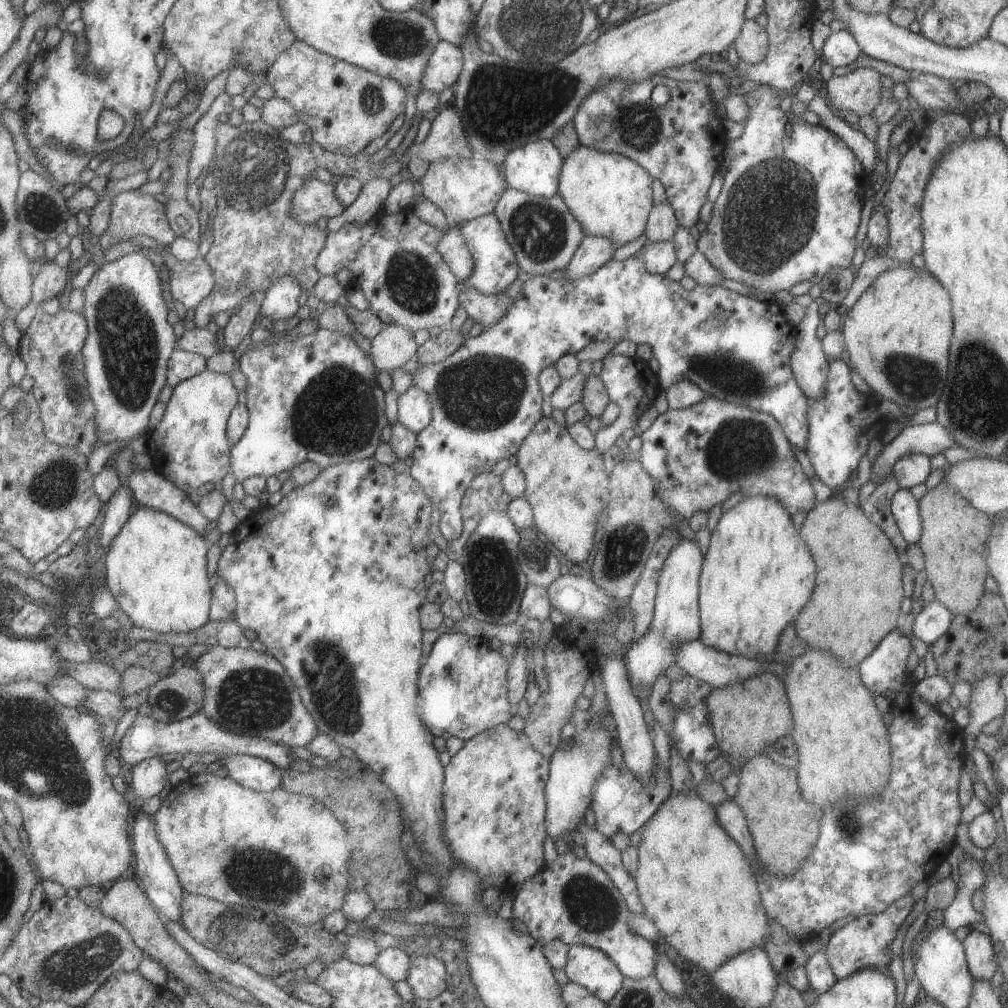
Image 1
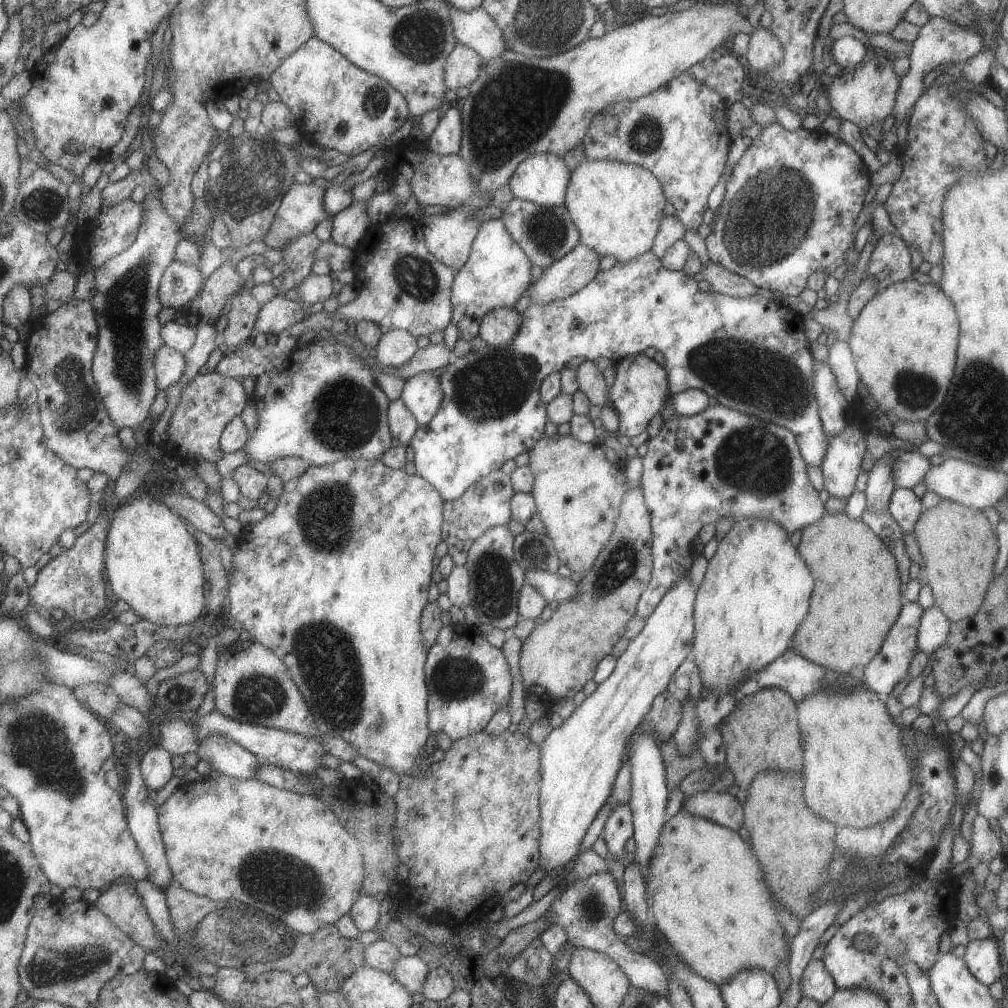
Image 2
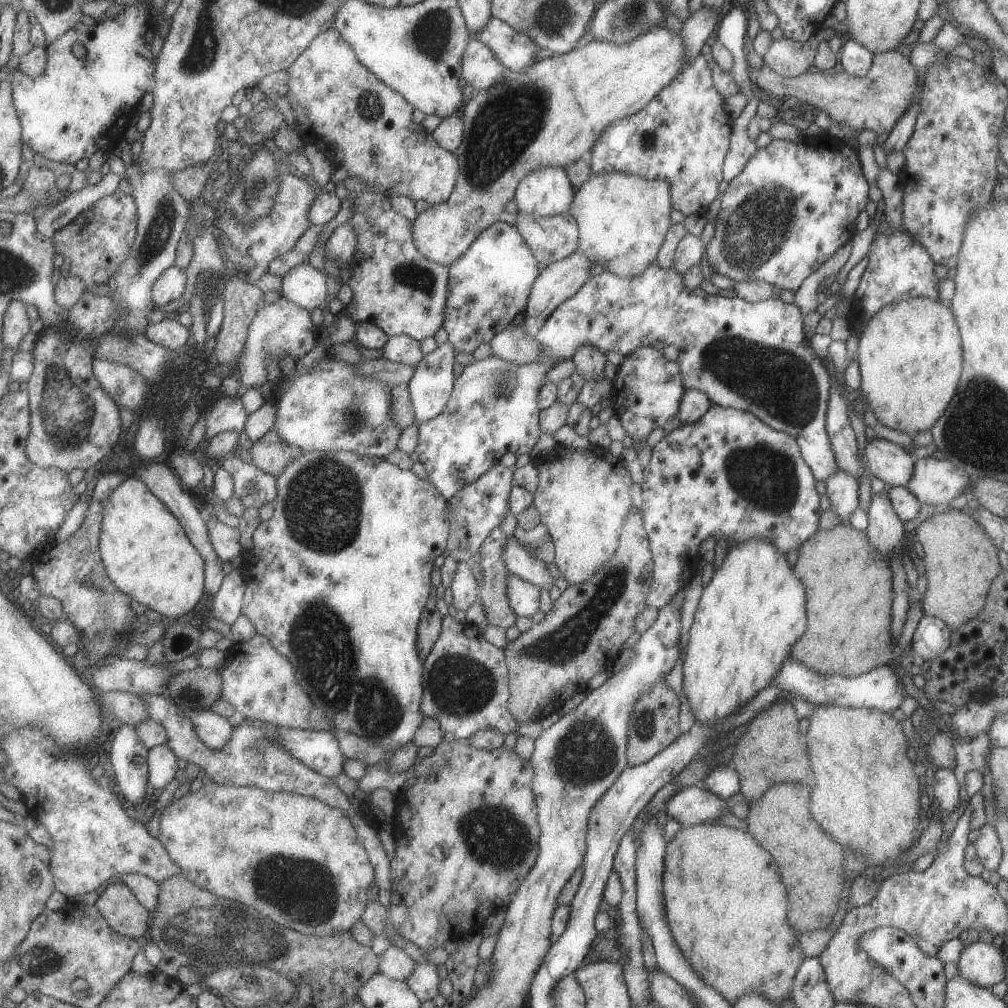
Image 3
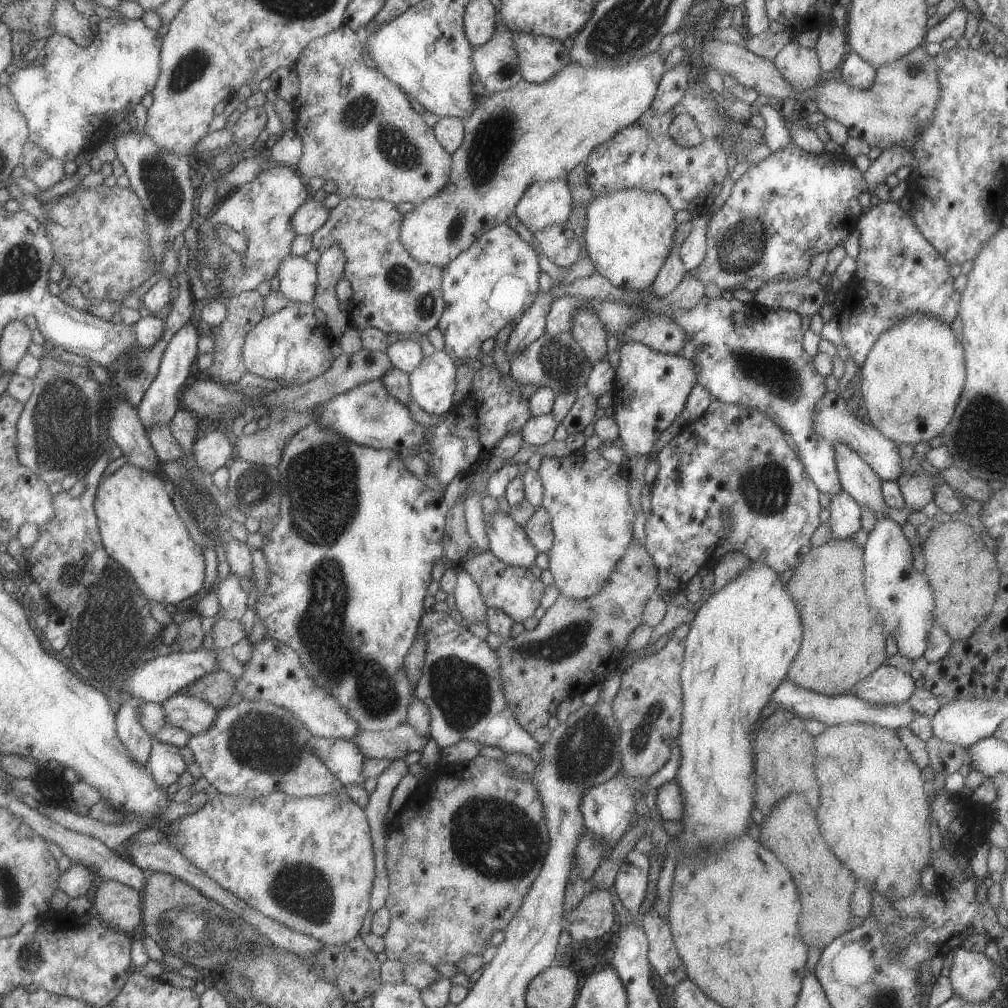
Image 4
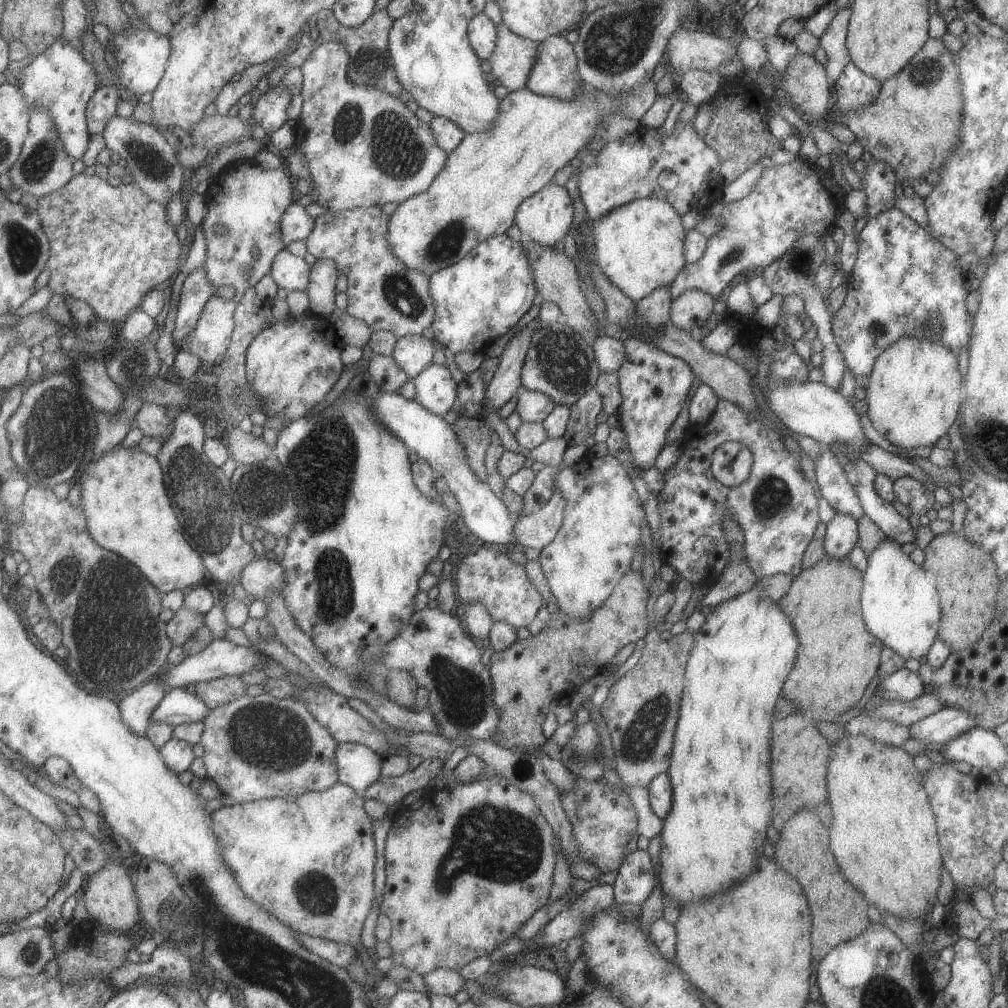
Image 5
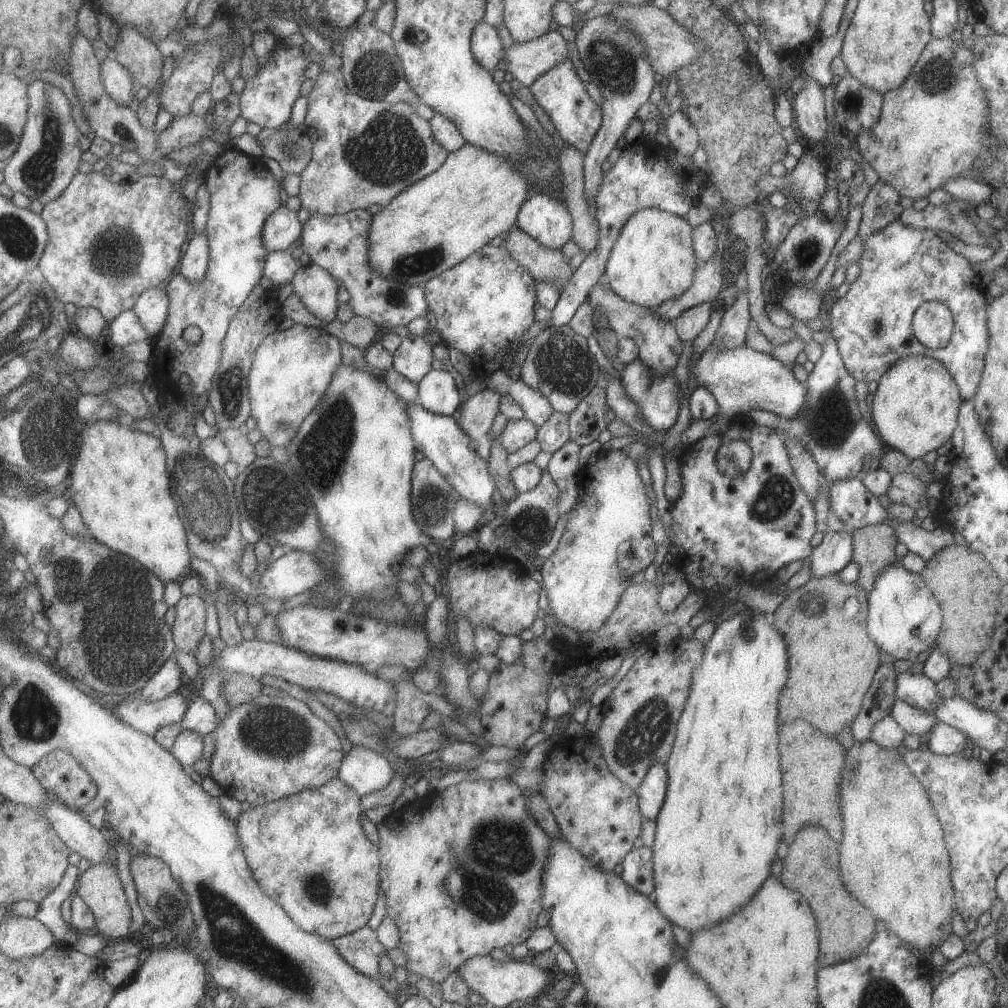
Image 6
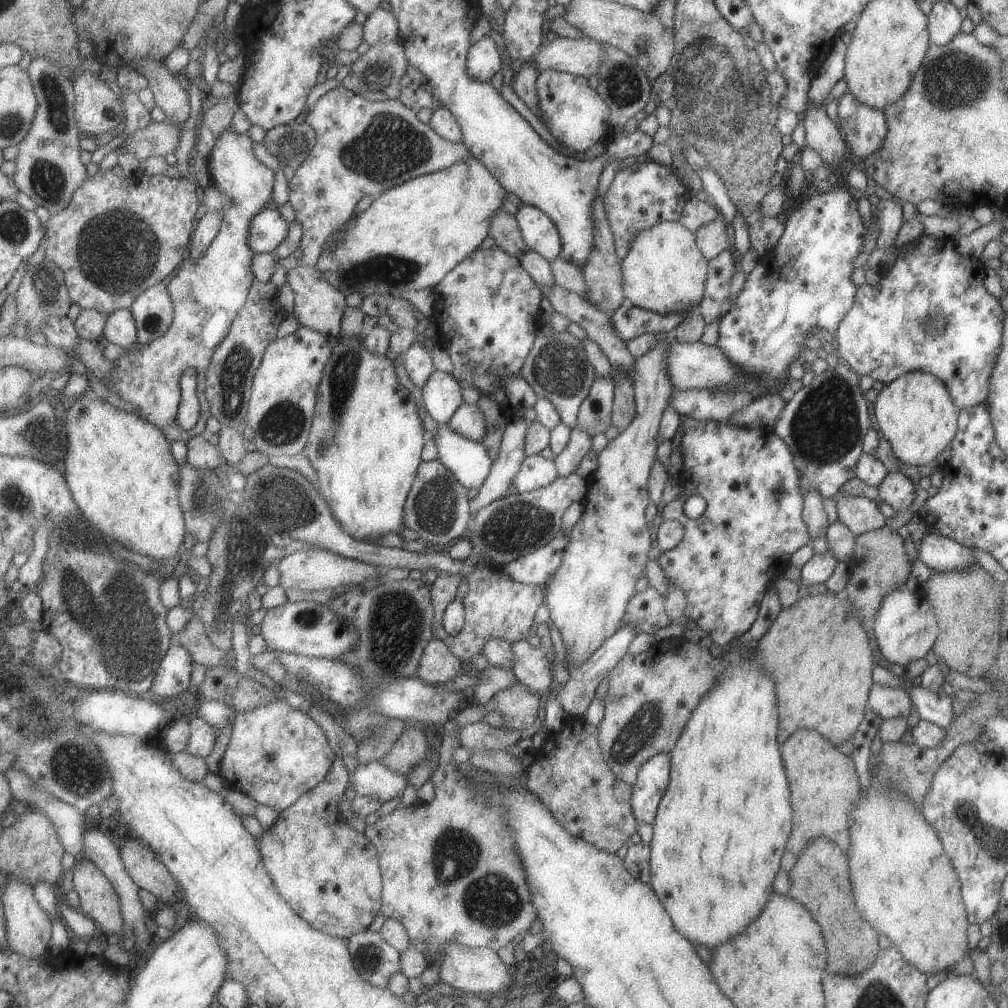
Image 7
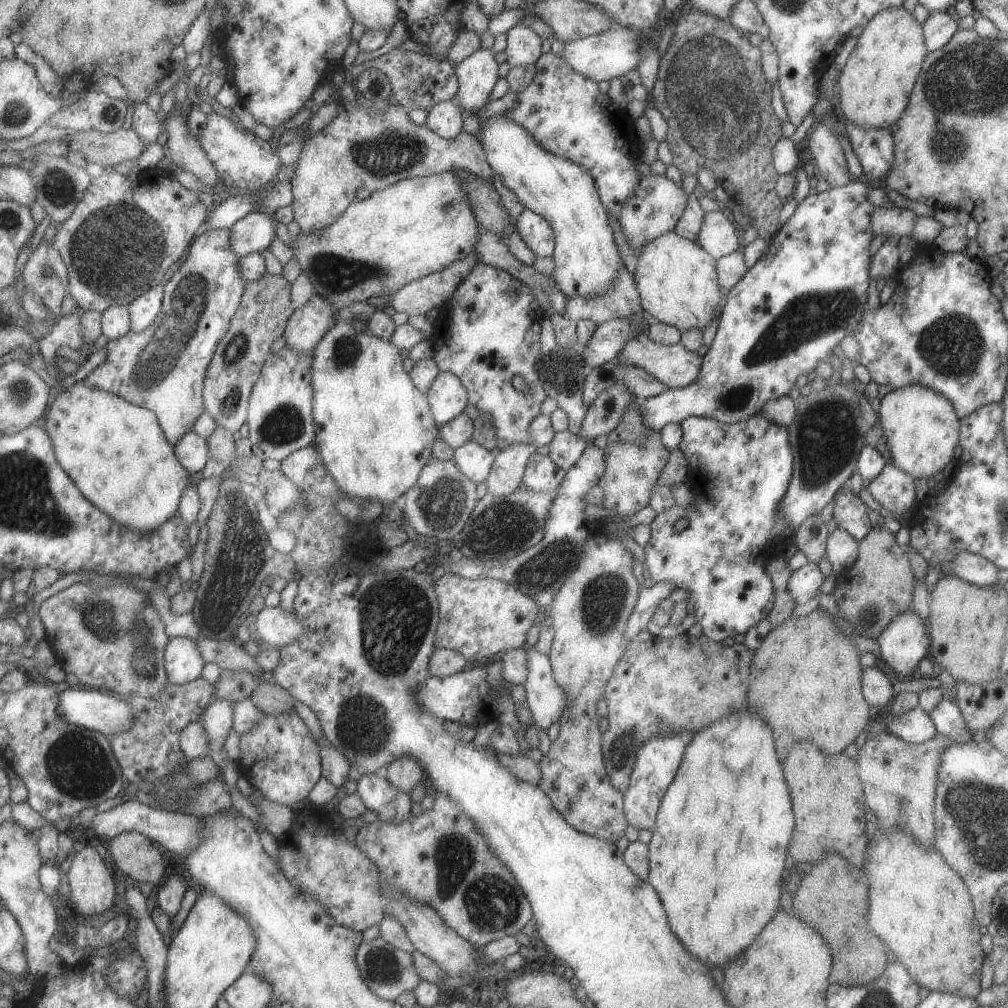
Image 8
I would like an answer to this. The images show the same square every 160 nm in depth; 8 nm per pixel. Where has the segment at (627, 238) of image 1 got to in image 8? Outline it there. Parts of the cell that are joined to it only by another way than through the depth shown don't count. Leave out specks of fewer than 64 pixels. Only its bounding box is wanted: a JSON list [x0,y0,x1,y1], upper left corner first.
[633,231,725,333]

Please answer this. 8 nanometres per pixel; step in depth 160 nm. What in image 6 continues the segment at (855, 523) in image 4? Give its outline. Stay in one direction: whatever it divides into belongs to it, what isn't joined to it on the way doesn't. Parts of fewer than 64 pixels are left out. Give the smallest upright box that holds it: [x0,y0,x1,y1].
[805,530,853,577]

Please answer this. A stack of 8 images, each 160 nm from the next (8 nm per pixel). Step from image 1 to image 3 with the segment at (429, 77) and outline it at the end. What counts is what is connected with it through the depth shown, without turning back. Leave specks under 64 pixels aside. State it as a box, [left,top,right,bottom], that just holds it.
[459,38,507,91]

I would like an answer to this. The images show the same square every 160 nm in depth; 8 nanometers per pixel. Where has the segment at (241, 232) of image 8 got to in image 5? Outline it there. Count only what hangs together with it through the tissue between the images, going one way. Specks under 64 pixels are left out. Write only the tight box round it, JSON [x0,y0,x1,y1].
[280,200,315,245]

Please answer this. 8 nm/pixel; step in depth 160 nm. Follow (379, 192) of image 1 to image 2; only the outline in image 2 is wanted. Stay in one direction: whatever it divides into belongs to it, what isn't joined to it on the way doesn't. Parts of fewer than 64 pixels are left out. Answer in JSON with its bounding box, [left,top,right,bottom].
[330,201,371,251]

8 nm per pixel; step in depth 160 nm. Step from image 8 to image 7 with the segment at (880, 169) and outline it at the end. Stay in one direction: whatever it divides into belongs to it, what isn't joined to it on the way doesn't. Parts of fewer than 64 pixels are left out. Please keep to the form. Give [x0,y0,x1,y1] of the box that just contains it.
[837,92,888,160]

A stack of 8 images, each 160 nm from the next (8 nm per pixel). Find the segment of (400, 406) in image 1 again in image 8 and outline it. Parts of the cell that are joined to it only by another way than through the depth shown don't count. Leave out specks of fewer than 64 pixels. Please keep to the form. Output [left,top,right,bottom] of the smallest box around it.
[426,371,468,426]

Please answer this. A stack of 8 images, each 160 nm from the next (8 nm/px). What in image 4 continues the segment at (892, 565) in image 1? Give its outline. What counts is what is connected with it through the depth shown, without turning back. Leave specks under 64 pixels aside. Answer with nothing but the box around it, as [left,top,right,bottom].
[784,538,886,696]

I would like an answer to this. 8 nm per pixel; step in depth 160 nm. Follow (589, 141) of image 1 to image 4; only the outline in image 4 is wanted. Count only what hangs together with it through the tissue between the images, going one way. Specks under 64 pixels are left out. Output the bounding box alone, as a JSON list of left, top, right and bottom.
[585,73,730,216]

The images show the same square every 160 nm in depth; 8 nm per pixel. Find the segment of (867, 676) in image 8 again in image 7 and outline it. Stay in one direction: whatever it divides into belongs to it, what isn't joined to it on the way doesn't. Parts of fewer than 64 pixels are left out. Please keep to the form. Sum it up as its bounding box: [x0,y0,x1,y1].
[868,683,911,719]

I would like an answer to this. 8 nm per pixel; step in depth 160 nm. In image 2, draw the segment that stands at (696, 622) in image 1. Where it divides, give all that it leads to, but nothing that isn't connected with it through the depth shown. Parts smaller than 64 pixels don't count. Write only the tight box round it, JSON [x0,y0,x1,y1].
[538,575,696,878]

